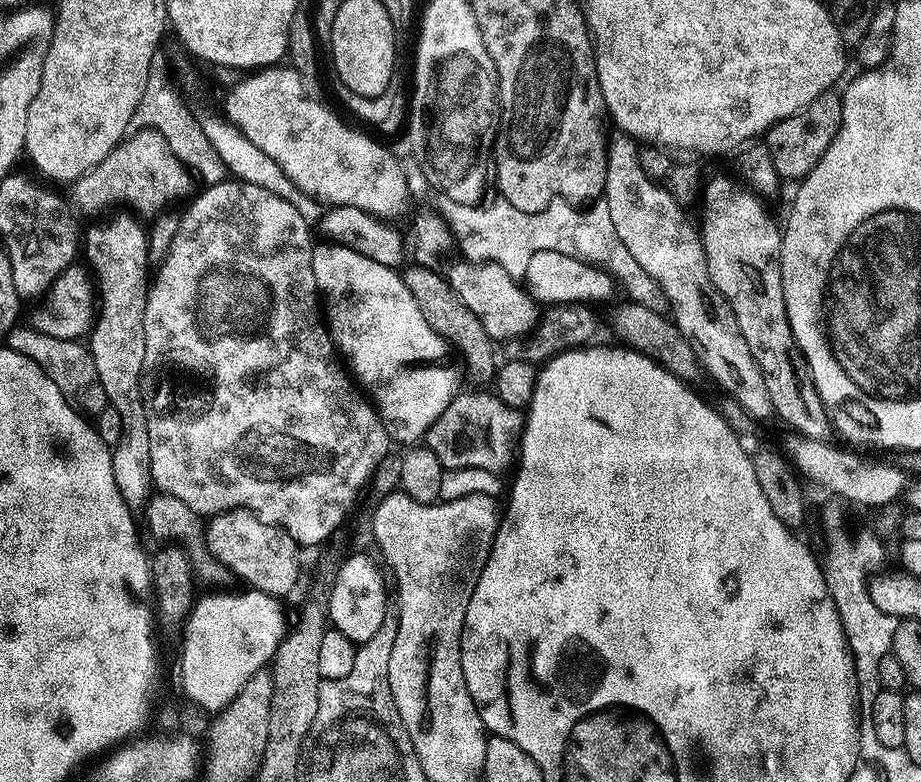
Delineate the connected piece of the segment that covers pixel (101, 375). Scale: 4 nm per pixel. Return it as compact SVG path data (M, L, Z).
M132 214L116 216L105 224L96 224L85 231L82 236L82 256L95 278L98 287L98 311L96 322L90 333L90 351L94 358L94 367L98 369L98 379L102 381L102 390L106 390L108 407L118 410L122 417L122 438L111 445L112 469L114 482L118 482L118 494L122 494L122 502L134 514L140 514L148 507L148 501L154 495L152 471L150 470L150 430L148 429L148 406L146 388L140 383L144 380L146 369L146 298L150 287L150 268L148 272L148 236L139 219Z

